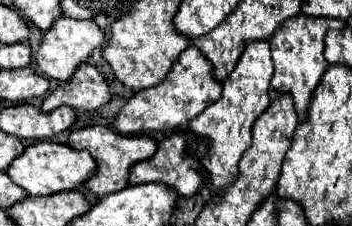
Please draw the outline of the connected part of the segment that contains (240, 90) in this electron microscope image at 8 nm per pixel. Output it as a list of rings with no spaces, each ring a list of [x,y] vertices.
[[[252,41],[244,49],[236,69],[222,81],[222,97],[220,101],[206,107],[196,119],[190,121],[188,129],[196,137],[204,137],[208,141],[208,153],[202,157],[202,167],[208,173],[208,181],[214,191],[224,185],[230,185],[238,173],[238,161],[244,151],[250,147],[250,131],[256,119],[268,109],[270,97],[270,79],[272,79],[272,55],[268,41]]]

